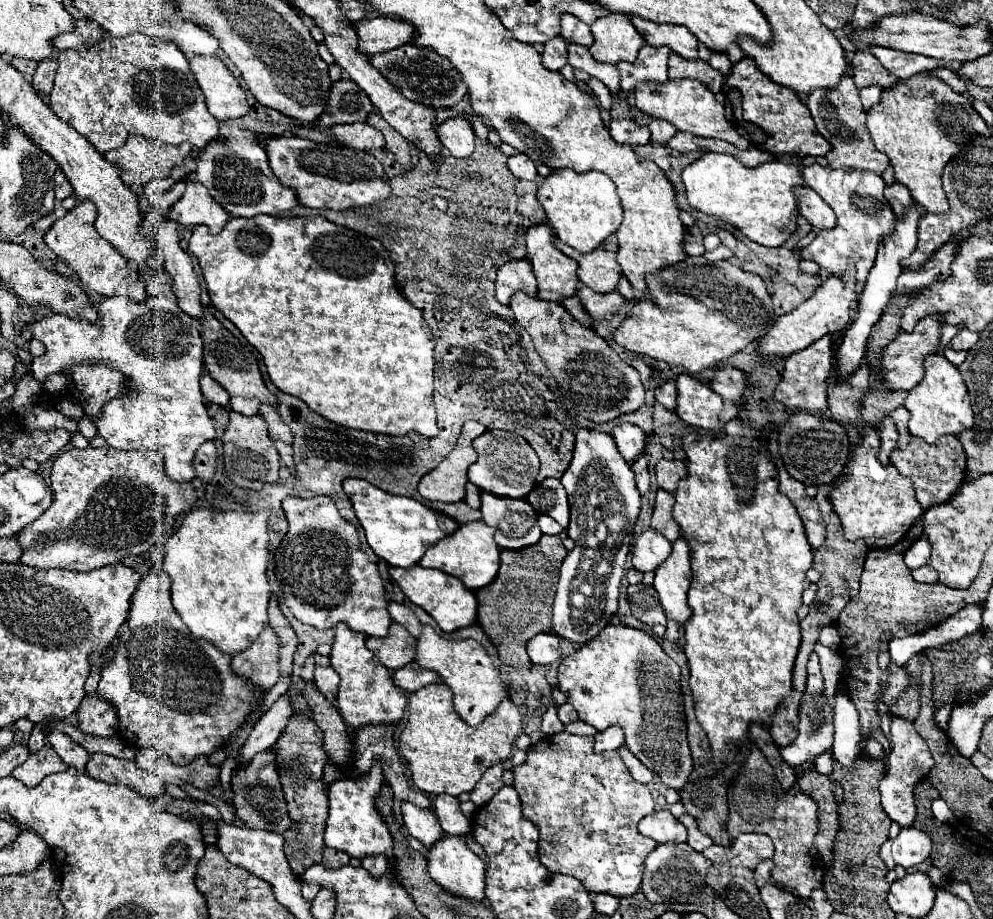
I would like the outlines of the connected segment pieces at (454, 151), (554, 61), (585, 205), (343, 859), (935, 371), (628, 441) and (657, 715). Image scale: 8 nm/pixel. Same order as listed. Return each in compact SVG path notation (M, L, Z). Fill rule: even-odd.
M464 117L446 119L436 127L436 135L454 157L470 157L474 151L474 129Z
M554 37L544 45L544 53L542 53L542 63L546 69L550 71L558 71L566 65L566 41L562 41L562 37Z
M570 169L554 171L540 181L538 201L546 211L554 235L580 253L592 253L608 235L616 233L622 221L622 207L614 183L600 171L576 173Z
M328 849L328 857L322 859L322 865L330 867L330 869L338 869L350 863L350 857L344 851L336 851L336 849Z
M940 353L926 357L924 367L926 377L914 389L910 389L904 401L904 407L912 415L908 423L910 433L914 437L922 437L928 443L936 443L942 435L958 435L970 429L970 425L974 425L974 411L960 371Z
M622 423L618 427L614 427L612 437L616 441L616 447L620 451L620 455L626 459L628 465L634 463L634 459L644 451L646 447L646 437L642 433L640 427L632 425L632 423Z
M606 625L598 637L562 659L558 667L558 687L578 711L578 719L596 731L620 725L626 735L626 747L652 769L666 787L680 791L682 785L686 785L694 771L694 761L686 737L680 667L664 653L654 637L626 625ZM646 659L648 687L642 685L642 681L646 681Z

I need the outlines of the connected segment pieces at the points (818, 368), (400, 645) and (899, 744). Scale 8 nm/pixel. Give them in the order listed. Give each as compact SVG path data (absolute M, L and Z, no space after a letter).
M828 333L822 339L818 339L816 343L812 343L810 347L792 353L786 359L782 379L780 379L780 383L776 387L776 393L774 393L774 397L780 403L784 403L788 409L796 409L796 411L820 413L820 411L828 409L828 403L826 403L826 377L828 377L830 363L832 363L834 341L836 341L836 333Z
M390 625L388 637L366 637L366 647L380 659L380 663L388 669L400 669L414 659L416 649L412 651L410 633L398 625Z
M890 717L890 753L888 753L888 765L890 769L880 781L880 793L882 793L882 807L886 815L900 823L900 827L912 825L916 817L916 805L914 805L914 787L918 781L928 777L930 767L934 767L934 759L930 755L930 749L922 737L918 737L918 731L914 729L912 721L906 721L902 717Z

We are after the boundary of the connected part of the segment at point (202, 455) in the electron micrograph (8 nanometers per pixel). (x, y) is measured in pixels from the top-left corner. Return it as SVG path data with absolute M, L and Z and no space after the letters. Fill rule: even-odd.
M212 441L202 443L200 449L196 451L196 455L194 455L194 471L204 483L208 483L214 477L214 473L216 473L216 449L214 449Z

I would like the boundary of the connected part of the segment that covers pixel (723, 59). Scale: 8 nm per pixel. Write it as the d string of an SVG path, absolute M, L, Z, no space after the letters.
M712 51L712 55L710 55L708 63L710 63L714 69L722 71L722 73L724 73L724 77L726 77L726 75L730 73L730 69L732 69L732 63L728 61L728 55L726 55L726 53L714 53L714 51Z

